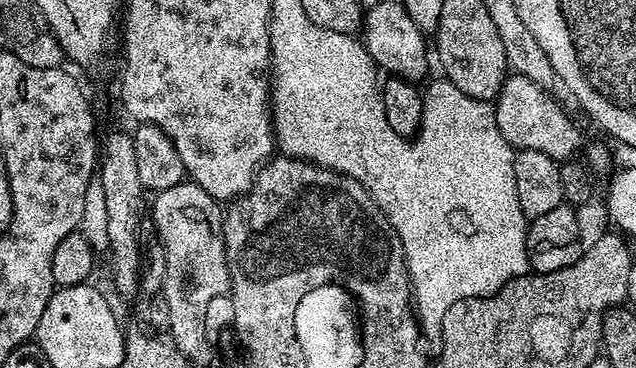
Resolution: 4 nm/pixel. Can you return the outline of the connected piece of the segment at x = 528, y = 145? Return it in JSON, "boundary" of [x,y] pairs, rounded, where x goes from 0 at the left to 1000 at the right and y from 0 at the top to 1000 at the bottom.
{"boundary":[[[805,198],[791,223],[783,266],[777,269],[781,348],[788,348],[788,370],[811,410],[836,408],[857,413],[857,424],[873,432],[884,446],[903,432],[904,418],[918,394],[907,345],[898,334],[898,321],[879,291],[877,277],[862,247],[852,245],[838,217]]]}

